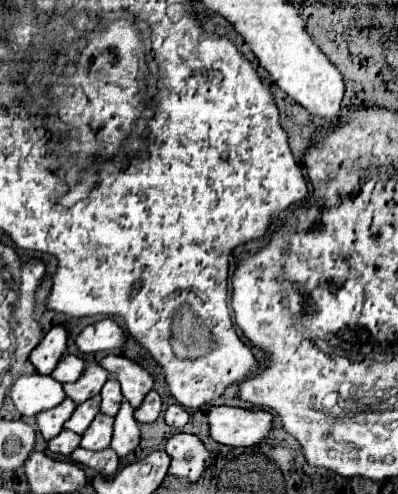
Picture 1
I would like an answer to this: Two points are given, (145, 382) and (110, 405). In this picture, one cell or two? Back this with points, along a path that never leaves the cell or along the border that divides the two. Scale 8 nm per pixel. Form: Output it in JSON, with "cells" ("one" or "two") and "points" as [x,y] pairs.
{"cells":"two","points":[[111,377],[114,377],[115,381],[119,382],[124,400]]}

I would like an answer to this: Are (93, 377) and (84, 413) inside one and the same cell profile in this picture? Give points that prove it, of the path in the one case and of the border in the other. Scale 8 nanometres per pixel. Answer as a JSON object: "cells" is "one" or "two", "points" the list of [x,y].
{"cells":"two","points":[[77,405],[81,404],[82,402],[86,402],[86,400],[89,400],[90,398],[96,396],[96,394],[100,393]]}

